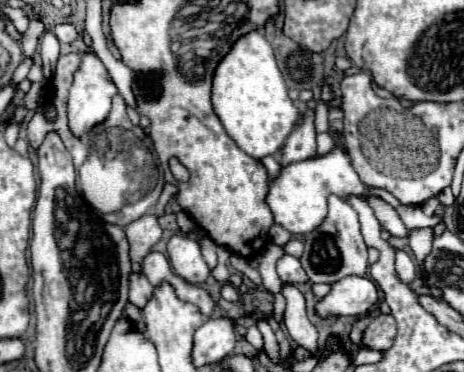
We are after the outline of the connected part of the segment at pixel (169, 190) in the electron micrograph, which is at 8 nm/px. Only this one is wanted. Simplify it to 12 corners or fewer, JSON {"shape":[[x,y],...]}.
{"shape":[[166,183],[154,213],[163,215],[167,203],[178,193],[177,186]]}

